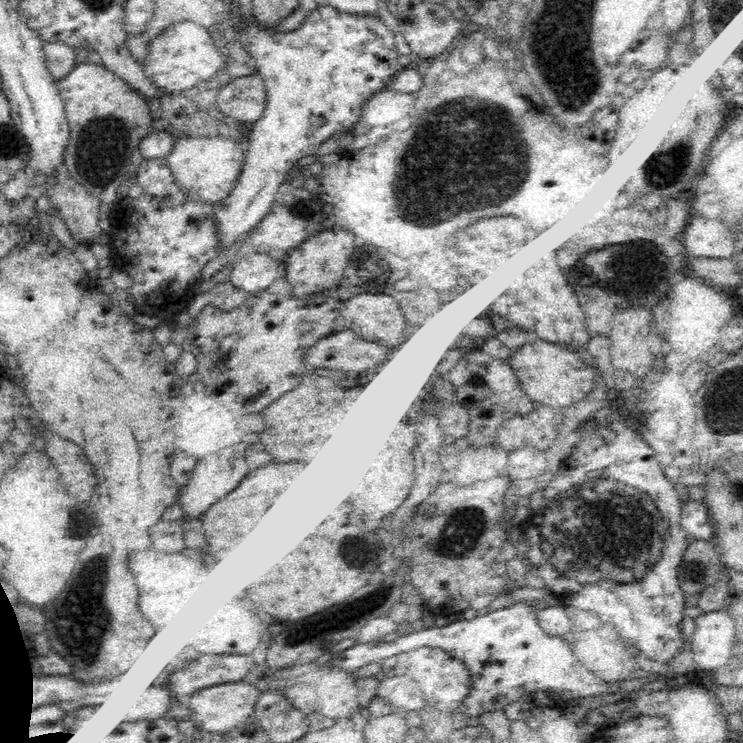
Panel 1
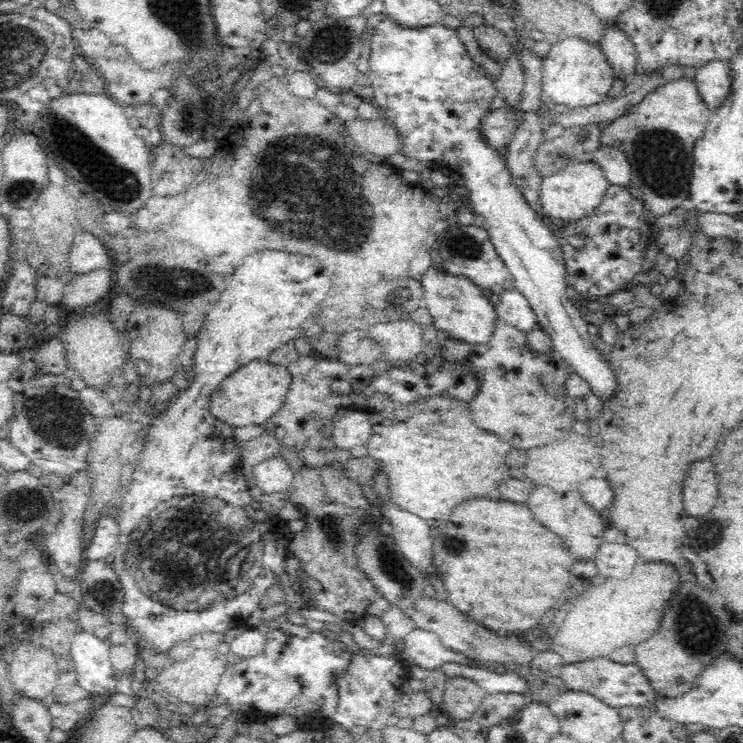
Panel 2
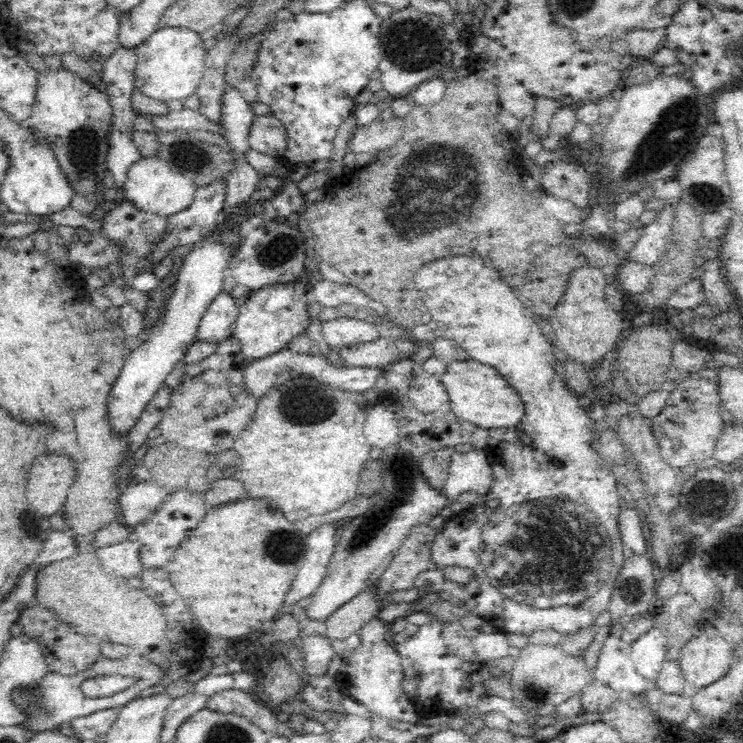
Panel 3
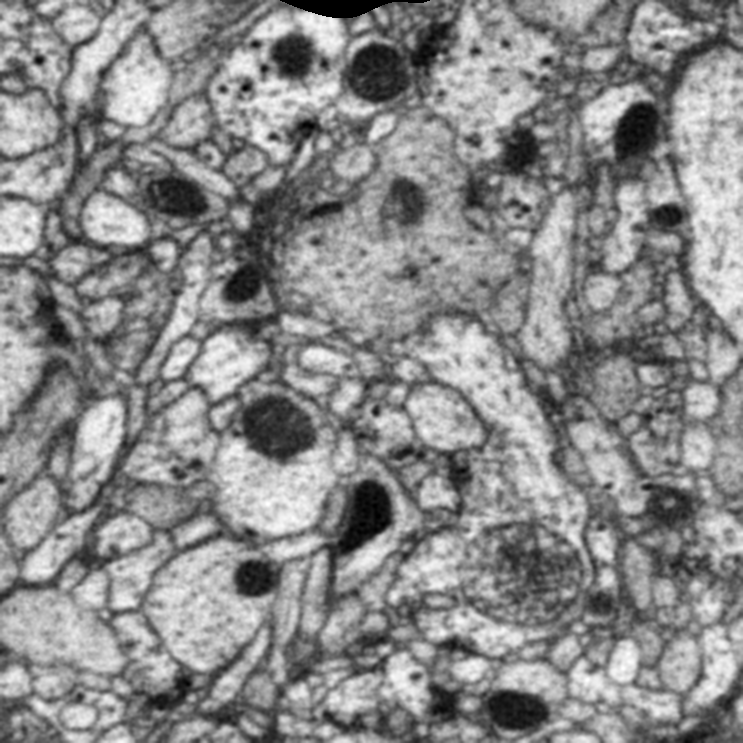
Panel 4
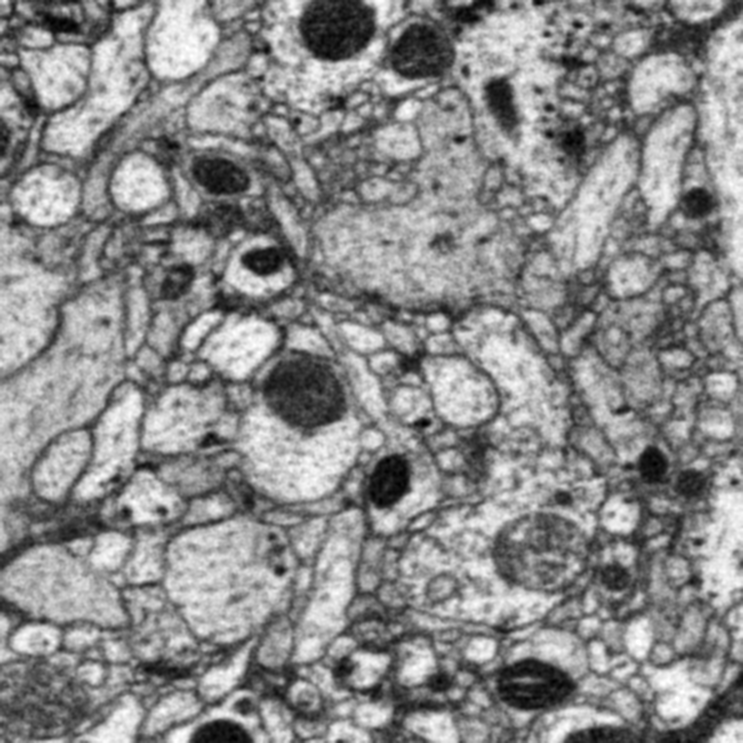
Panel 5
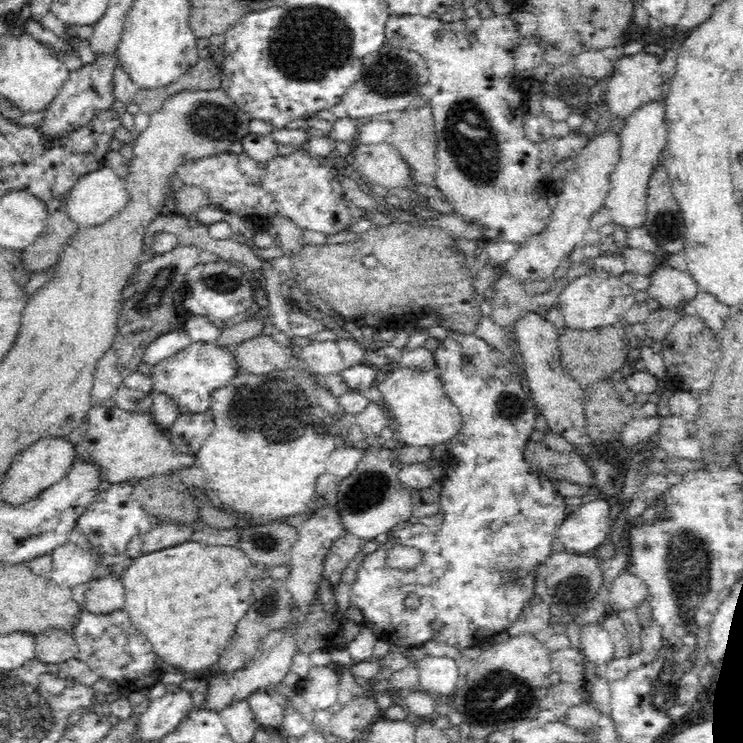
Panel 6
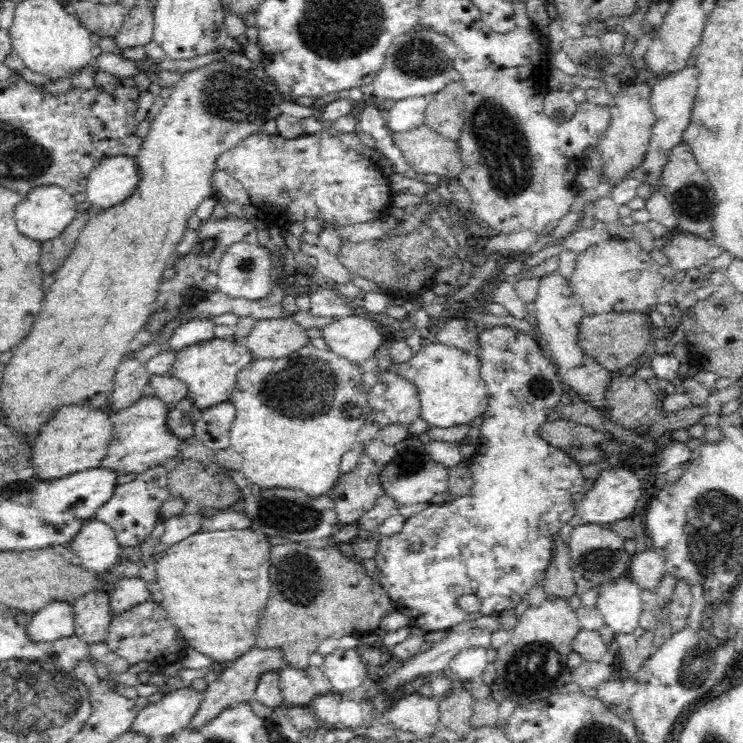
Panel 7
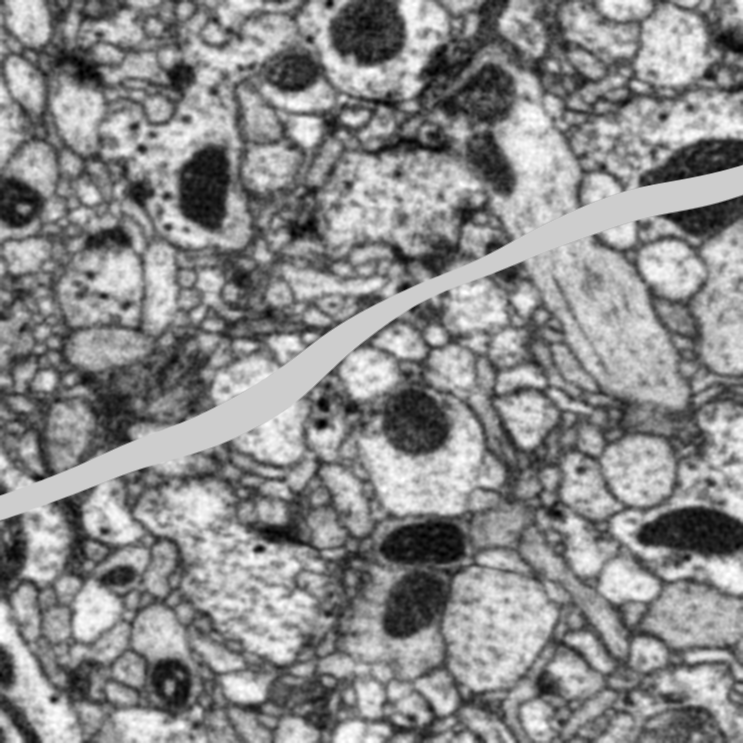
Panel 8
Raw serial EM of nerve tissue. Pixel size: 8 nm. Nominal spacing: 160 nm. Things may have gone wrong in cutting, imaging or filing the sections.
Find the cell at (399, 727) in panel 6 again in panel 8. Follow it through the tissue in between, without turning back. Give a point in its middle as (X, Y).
(293, 733)

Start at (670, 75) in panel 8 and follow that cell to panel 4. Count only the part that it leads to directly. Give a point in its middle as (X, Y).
(23, 124)

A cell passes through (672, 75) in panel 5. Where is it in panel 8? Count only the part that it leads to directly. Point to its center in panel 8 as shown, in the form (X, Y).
(25, 15)

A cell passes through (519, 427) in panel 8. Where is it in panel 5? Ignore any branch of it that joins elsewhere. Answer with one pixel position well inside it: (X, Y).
(236, 349)

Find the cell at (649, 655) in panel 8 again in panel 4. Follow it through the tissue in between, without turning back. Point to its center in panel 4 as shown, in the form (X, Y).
(12, 683)

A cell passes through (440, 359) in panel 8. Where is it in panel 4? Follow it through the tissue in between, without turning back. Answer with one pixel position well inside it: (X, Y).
(312, 384)

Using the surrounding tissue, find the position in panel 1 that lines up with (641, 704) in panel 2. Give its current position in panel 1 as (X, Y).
(157, 696)

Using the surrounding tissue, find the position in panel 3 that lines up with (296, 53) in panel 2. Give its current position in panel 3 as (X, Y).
(446, 53)

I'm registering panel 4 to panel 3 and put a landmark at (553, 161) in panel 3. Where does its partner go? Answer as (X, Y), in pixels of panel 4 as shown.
(518, 182)

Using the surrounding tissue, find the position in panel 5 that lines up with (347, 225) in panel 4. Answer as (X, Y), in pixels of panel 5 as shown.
(381, 199)

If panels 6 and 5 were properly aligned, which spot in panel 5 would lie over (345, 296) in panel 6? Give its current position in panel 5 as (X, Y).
(375, 276)

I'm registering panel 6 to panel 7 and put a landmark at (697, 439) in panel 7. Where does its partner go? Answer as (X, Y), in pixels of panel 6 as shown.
(666, 461)

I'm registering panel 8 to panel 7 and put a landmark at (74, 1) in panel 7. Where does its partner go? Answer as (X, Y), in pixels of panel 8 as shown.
(639, 23)

